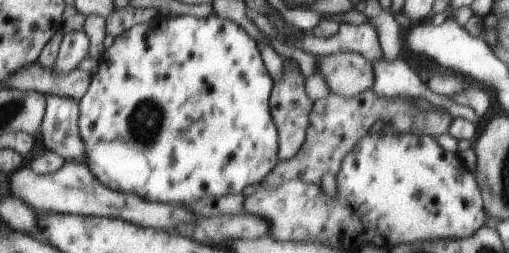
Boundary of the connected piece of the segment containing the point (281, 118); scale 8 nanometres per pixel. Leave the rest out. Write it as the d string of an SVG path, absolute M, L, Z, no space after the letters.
M296 60L285 61L283 63L284 73L282 79L274 83L272 89L272 97L270 97L270 109L276 121L276 129L278 129L278 161L288 161L294 155L298 155L301 150L302 143L305 143L306 135L308 134L308 121L312 118L310 111L312 109L312 101L308 99L306 91L304 91L304 75L300 71L300 66Z

